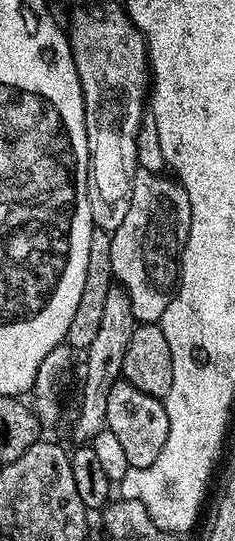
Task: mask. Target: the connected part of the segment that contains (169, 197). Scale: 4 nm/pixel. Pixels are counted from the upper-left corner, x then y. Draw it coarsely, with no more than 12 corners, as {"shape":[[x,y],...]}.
{"shape":[[135,172],[110,237],[135,321],[161,321],[180,279],[188,194]]}

